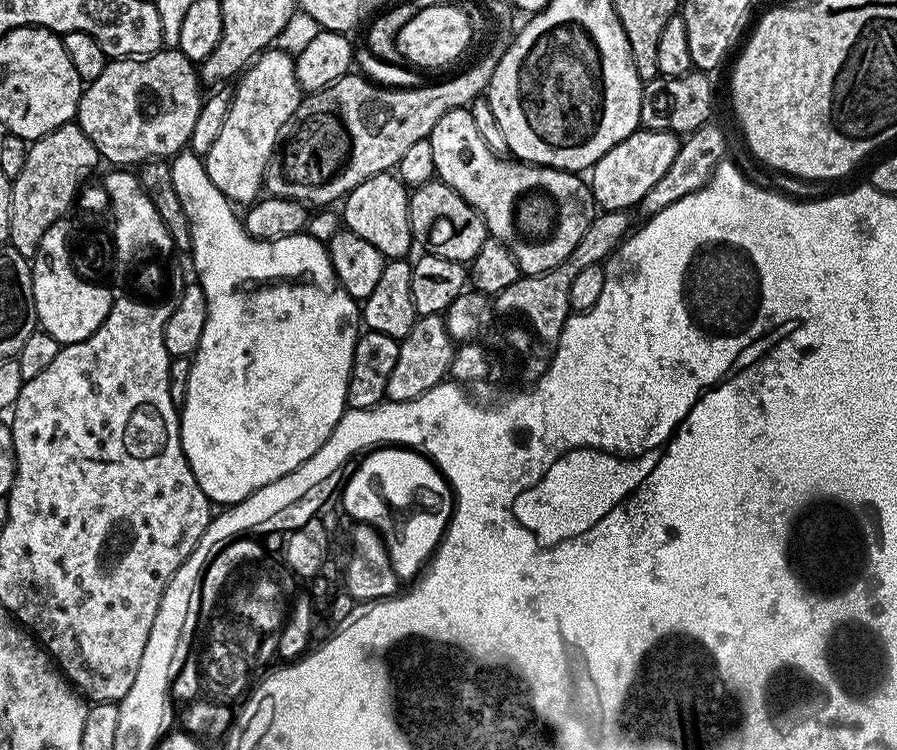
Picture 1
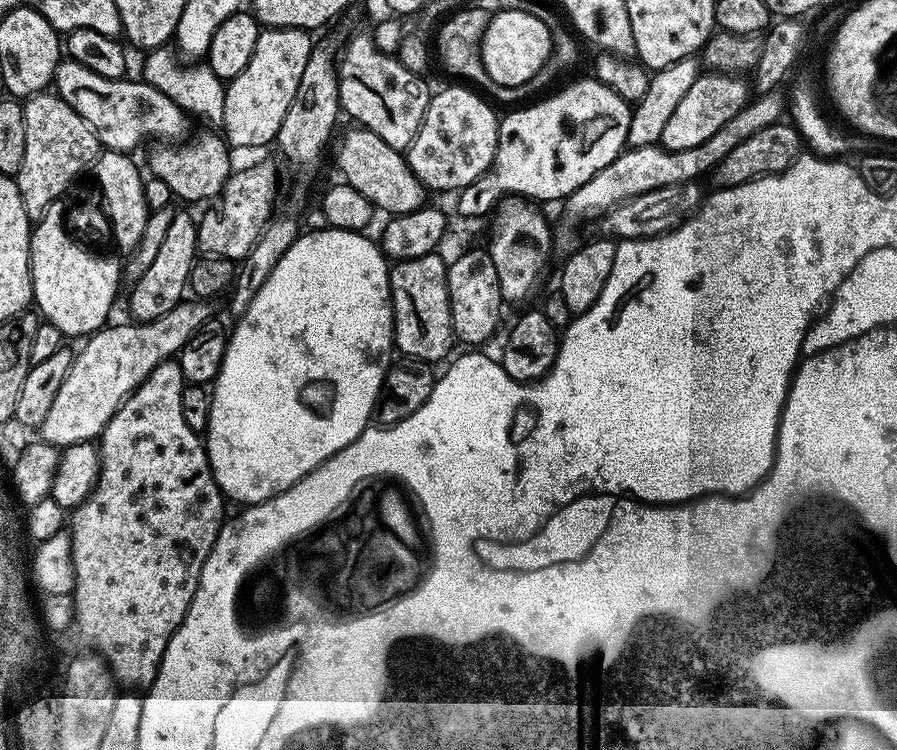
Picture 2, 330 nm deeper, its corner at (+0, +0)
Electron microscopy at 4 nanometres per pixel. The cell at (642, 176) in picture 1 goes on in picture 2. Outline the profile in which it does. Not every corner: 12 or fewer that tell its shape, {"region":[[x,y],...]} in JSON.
{"region":[[697,75],[662,130],[672,152],[697,148],[750,99],[743,79]]}

